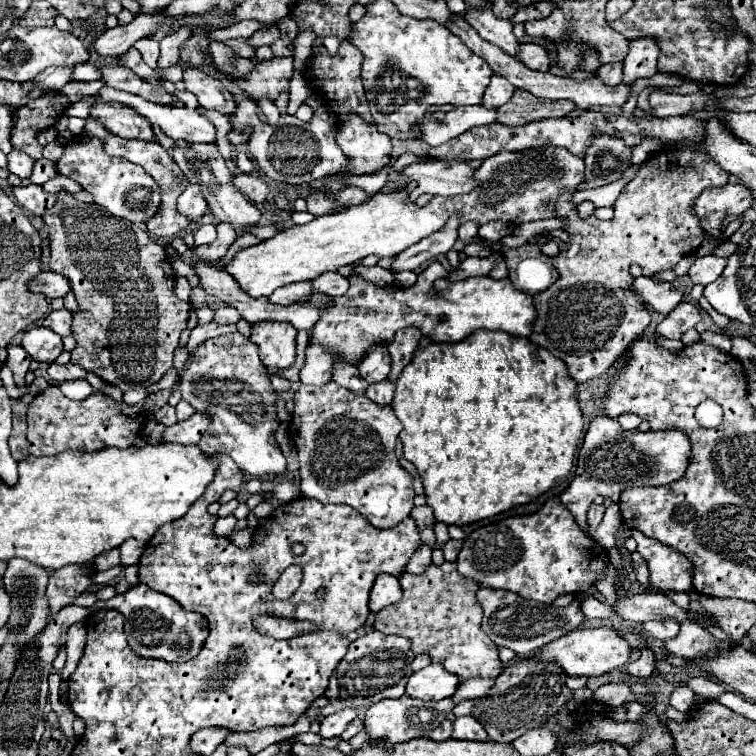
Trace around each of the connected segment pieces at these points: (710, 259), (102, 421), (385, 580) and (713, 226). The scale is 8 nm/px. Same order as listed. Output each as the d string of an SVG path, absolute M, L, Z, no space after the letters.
M710 254L710 256L704 256L704 258L696 258L688 276L694 284L708 286L710 282L714 282L724 272L724 268L726 268L726 258Z
M48 386L28 408L28 452L32 456L54 456L66 450L98 452L104 448L130 448L142 430L138 416L122 414L122 402L94 390L84 400L66 398L58 386Z
M380 574L372 586L370 592L370 610L378 612L384 606L390 606L402 598L402 586L398 584L398 578L392 574Z
M724 184L720 188L708 188L696 200L696 214L704 232L712 236L720 236L720 222L726 216L742 216L754 204L754 196L750 188L744 184Z

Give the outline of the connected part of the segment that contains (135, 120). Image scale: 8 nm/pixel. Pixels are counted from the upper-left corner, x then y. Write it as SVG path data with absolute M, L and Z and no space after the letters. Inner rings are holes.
M96 102L92 106L90 116L100 120L112 134L116 134L120 138L156 140L152 124L144 116L138 116L132 108L126 108L124 104Z

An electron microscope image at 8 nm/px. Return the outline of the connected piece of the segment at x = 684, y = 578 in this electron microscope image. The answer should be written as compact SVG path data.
M632 530L632 536L638 542L638 552L648 564L650 584L656 590L692 590L692 562L686 556L638 530Z

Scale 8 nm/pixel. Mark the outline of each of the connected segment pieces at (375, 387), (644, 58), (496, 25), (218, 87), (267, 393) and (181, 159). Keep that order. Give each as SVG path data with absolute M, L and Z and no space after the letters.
M382 380L378 384L370 384L366 390L366 396L378 404L390 404L394 398L394 382Z
M652 36L634 38L630 42L628 56L624 58L624 84L632 84L636 78L654 76L658 62L658 42Z
M490 4L482 10L468 10L466 8L466 20L472 24L472 28L488 42L492 42L494 46L502 48L506 54L510 56L518 56L520 50L520 42L518 38L512 34L512 22L510 20L498 20L492 10Z
M186 68L184 70L184 84L186 90L194 92L200 106L218 110L222 114L232 114L234 112L234 98L232 92L224 86L222 80L202 72L200 68Z
M238 332L216 336L202 342L194 354L192 364L182 376L180 390L182 390L182 400L192 404L198 412L208 412L212 416L212 426L200 440L200 450L204 454L216 454L216 452L228 454L244 474L250 474L254 478L286 474L286 458L274 438L274 432L278 430L276 392L270 384L270 372L258 358L258 346L254 346L254 342L250 342Z
M192 144L192 148L188 150L174 150L174 162L180 166L180 170L184 172L184 176L192 182L198 184L204 192L204 198L208 202L210 212L214 214L214 218L218 222L226 222L232 224L232 228L236 230L236 236L242 236L248 232L248 228L256 226L262 218L262 212L256 208L256 204L252 204L242 192L238 192L232 186L232 174L224 164L222 154L218 152L216 144Z

